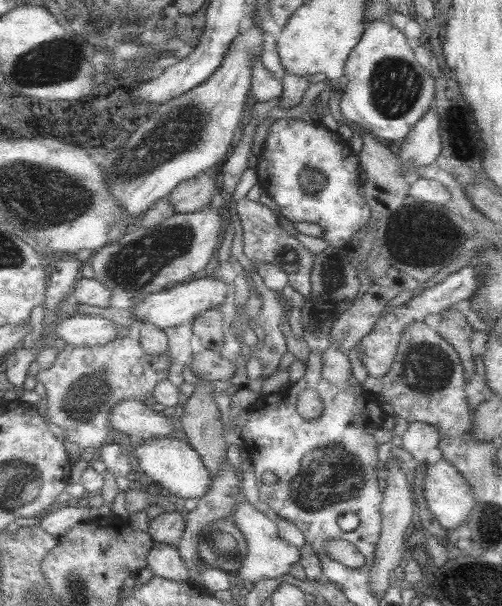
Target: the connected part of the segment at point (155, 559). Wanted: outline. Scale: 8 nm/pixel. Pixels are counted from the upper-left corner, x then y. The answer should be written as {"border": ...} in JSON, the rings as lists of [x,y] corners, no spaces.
{"border":[[[158,544],[148,554],[148,570],[152,576],[174,580],[174,582],[188,582],[190,580],[190,568],[186,568],[186,560],[182,552],[176,546],[170,544]]]}

